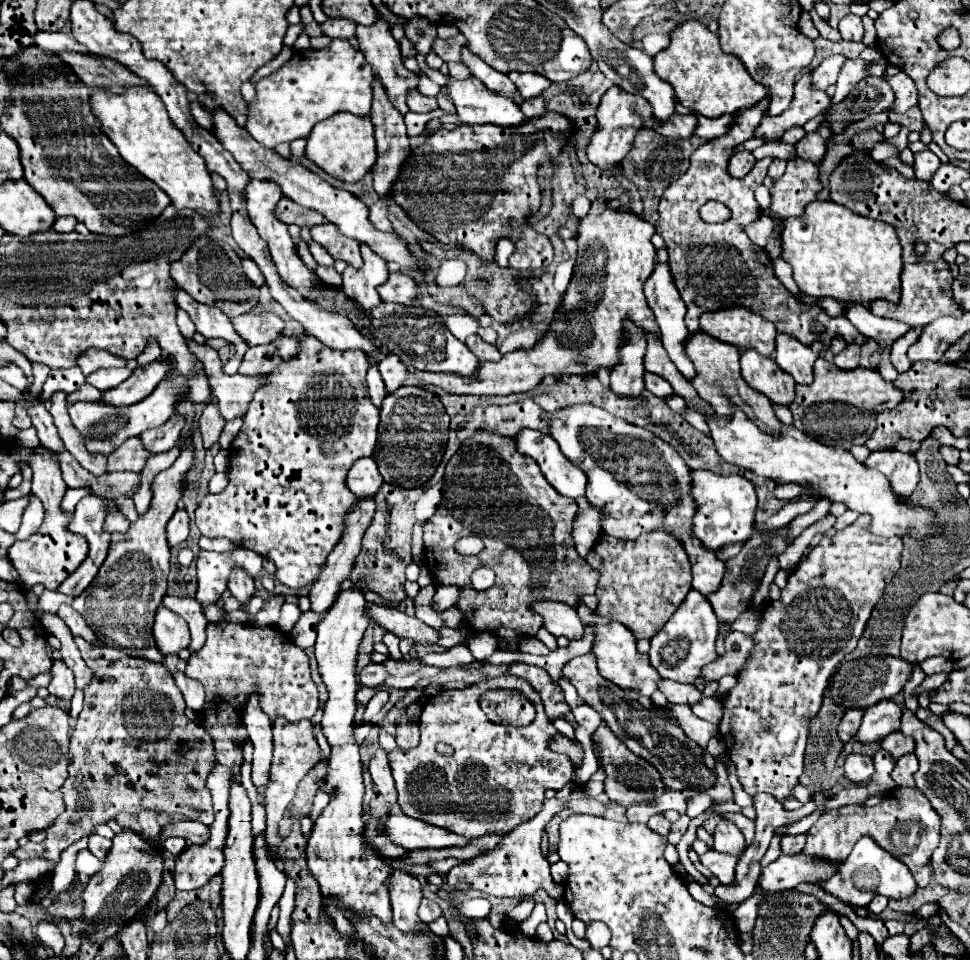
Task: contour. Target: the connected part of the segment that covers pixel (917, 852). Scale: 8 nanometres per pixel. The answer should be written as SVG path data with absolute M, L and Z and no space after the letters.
M896 787L876 807L846 805L826 811L808 831L804 853L842 863L850 855L860 835L872 835L880 847L884 847L890 855L896 855L896 859L904 861L914 873L918 887L926 887L930 883L930 855L938 847L940 815L932 809L930 801L918 787Z

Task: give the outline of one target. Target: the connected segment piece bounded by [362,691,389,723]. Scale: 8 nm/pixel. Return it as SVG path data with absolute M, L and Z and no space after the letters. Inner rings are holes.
M380 691L369 701L363 713L363 723L375 722L378 719L378 713L381 708L388 702L389 693Z

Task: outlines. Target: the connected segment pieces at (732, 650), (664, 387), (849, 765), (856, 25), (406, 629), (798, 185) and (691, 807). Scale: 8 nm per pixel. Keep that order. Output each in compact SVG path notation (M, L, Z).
M732 631L732 635L728 635L726 639L726 653L718 657L714 663L710 663L708 667L704 667L702 677L706 681L718 681L724 675L740 673L752 649L754 649L754 639L750 635Z
M650 371L644 373L644 385L646 385L646 389L648 389L650 393L654 393L654 395L658 395L658 397L666 397L666 395L674 393L672 387L670 387L670 383L668 383L664 377L660 377L660 375L656 375L656 373L650 373Z
M850 753L846 757L846 763L844 763L844 775L854 781L854 783L864 783L864 781L870 781L874 773L874 767L872 767L872 757L868 755L858 755L858 753Z
M846 15L844 19L840 19L838 31L842 35L842 39L852 39L852 41L862 41L864 37L864 25L862 19L858 15Z
M370 603L368 607L370 607L370 615L372 615L370 619L376 621L386 631L390 631L398 637L412 639L412 641L422 643L422 645L432 645L432 647L438 645L438 641L440 641L438 629L422 623L416 615L410 617L404 611L388 609L384 605L374 605L374 603Z
M794 157L788 161L788 167L786 167L786 173L774 181L774 187L772 187L772 215L774 219L786 219L786 217L796 217L796 215L802 215L804 213L804 207L816 199L816 193L822 189L820 181L818 181L818 165L816 163L810 163L806 159L800 159L800 157Z
M700 794L699 796L693 796L687 800L687 810L686 814L690 818L695 818L713 804L713 800L705 794Z

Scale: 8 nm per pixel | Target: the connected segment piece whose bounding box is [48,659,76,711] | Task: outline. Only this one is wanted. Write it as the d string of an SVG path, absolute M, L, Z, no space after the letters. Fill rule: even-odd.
M54 659L54 665L52 665L52 681L48 685L48 691L64 701L60 707L66 709L66 711L70 707L70 699L74 695L74 689L76 687L74 687L74 675L72 675L72 671L68 669L68 665L62 659Z

